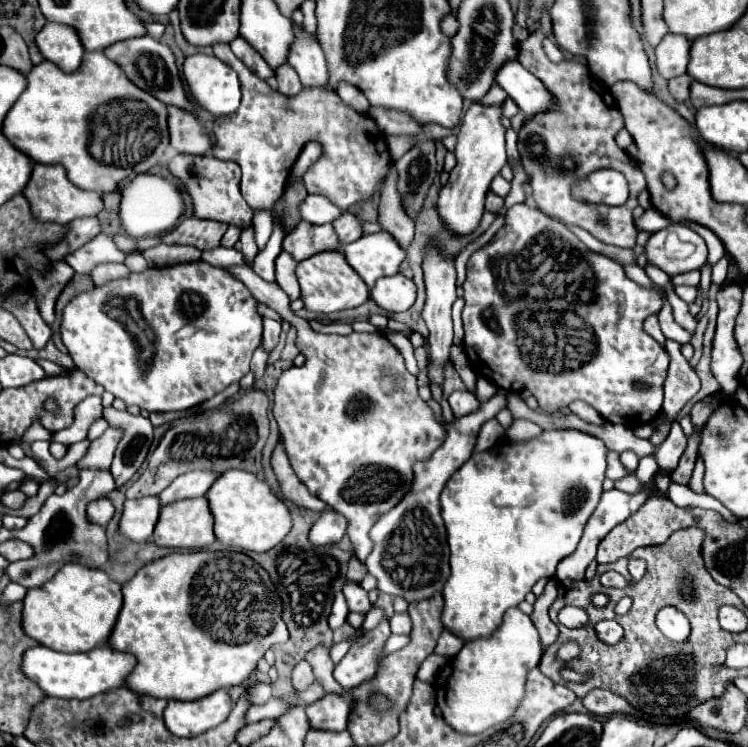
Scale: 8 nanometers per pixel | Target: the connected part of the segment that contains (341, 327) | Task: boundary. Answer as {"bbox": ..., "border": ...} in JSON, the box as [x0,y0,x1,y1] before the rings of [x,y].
{"bbox":[311,320,353,335],"border":[[[313,320],[311,326],[320,333],[326,334],[339,334],[339,335],[349,335],[353,332],[352,327],[349,324],[333,323],[333,324],[323,324]]]}

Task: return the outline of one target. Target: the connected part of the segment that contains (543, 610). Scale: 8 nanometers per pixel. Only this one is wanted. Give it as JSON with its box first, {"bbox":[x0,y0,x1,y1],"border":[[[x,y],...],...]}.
{"bbox":[531,578,559,652],"border":[[[551,578],[551,580],[547,582],[543,594],[541,594],[541,596],[537,598],[537,602],[533,604],[533,612],[531,612],[531,620],[533,620],[533,624],[535,624],[535,628],[537,628],[539,636],[541,636],[543,652],[545,652],[545,648],[549,648],[549,646],[557,640],[557,636],[559,636],[557,626],[551,622],[551,618],[549,618],[549,614],[547,614],[547,610],[549,610],[549,606],[553,604],[555,598],[557,598],[557,580]]]}

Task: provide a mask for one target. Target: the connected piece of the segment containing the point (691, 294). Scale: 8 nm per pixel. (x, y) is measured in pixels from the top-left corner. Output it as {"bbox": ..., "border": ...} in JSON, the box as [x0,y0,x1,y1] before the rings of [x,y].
{"bbox":[675,286,699,304],"border":[[[677,286],[677,288],[675,288],[675,294],[677,294],[681,300],[685,300],[687,304],[691,304],[691,302],[695,302],[699,290],[697,290],[695,286]]]}

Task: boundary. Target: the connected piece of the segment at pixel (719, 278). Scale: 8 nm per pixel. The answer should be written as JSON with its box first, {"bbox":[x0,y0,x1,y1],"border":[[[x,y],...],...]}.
{"bbox":[711,256,729,284],"border":[[[723,256],[723,258],[713,266],[713,278],[711,278],[711,282],[723,284],[723,282],[725,282],[725,276],[727,276],[727,266],[729,266],[729,262],[727,262],[727,258]]]}

